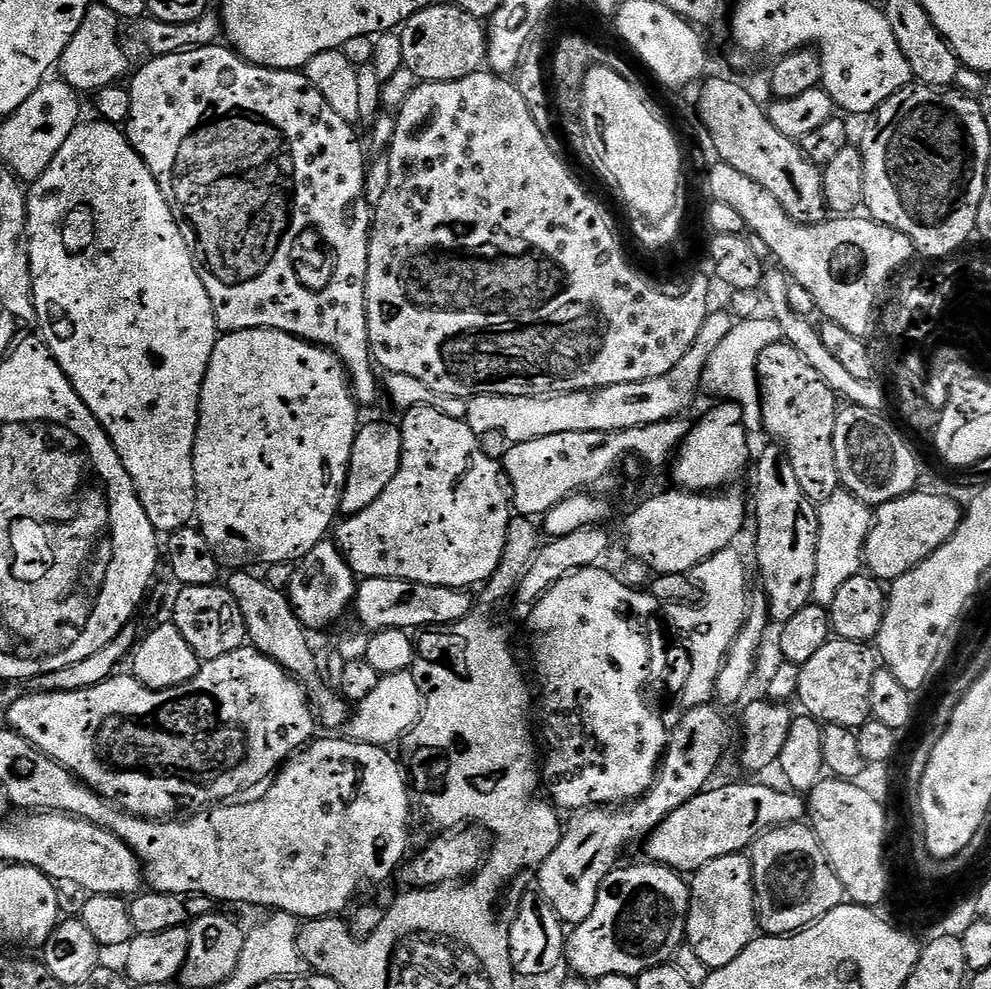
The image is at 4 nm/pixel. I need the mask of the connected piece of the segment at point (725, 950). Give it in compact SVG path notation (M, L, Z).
M744 854L714 858L714 862L706 862L706 866L691 873L690 887L692 905L688 908L687 947L702 958L709 970L730 966L758 935L751 859Z

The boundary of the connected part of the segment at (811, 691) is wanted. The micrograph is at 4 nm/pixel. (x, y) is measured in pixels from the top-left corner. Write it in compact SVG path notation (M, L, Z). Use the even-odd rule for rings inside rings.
M833 638L810 658L810 662L800 665L798 690L795 699L807 715L820 721L821 725L833 724L859 730L872 715L870 706L870 686L878 667L878 652L871 643L860 643Z

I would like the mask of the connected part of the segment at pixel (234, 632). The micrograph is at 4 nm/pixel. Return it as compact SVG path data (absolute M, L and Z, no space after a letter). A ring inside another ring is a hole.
M219 583L184 586L179 591L172 604L170 623L176 627L178 634L182 634L182 638L186 638L186 646L190 646L202 662L222 658L222 654L245 647L248 639L246 622L242 618L242 610L238 610L238 602L234 602L234 594L230 594L226 586Z

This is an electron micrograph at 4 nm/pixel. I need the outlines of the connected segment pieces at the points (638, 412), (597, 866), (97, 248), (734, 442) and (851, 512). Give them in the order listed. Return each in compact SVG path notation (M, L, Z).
M709 311L706 322L702 322L702 330L698 330L698 339L686 354L682 354L682 362L674 366L662 378L646 378L646 382L622 382L614 386L598 388L590 392L570 392L559 396L499 396L498 394L482 394L468 400L466 420L470 430L481 438L487 438L491 432L501 432L508 439L509 445L518 442L534 442L534 438L546 438L546 434L566 434L567 432L621 432L638 426L650 426L654 422L674 420L685 415L684 411L692 404L696 392L701 391L703 370L722 340L730 334L737 324L737 317L728 312Z
M712 704L701 708L689 708L683 713L680 725L670 732L668 750L660 762L656 782L638 800L627 806L609 810L607 807L590 808L579 813L571 825L565 827L564 836L558 842L554 854L538 869L539 895L544 896L565 925L575 926L590 918L598 890L606 874L617 867L624 848L635 840L643 841L678 806L690 802L699 792L709 787L712 775L728 748L728 724L722 713Z
M101 118L93 119L89 124L77 123L76 129L68 135L66 142L62 142L62 150L54 154L54 162L46 166L46 170L37 180L31 181L26 192L27 241L32 271L33 304L37 310L36 324L38 329L40 328L39 335L44 345L74 386L78 398L82 398L90 414L94 414L94 418L104 428L114 450L118 450L118 458L122 458L122 466L126 466L126 474L130 474L134 482L134 490L142 502L142 510L146 510L146 518L150 518L157 533L171 534L179 528L189 527L196 519L196 483L192 451L200 417L202 382L210 366L210 354L214 354L218 329L210 294L206 294L206 286L202 286L202 278L195 262L192 261L192 251L186 246L182 225L176 221L176 215L166 202L154 174L150 174L146 162L132 149L127 135L117 125L109 124Z
M720 402L712 408L697 424L691 425L687 440L680 445L674 457L670 473L681 489L701 494L712 494L727 489L744 471L749 471L748 439L750 433L744 428L743 412L733 403Z
M841 488L817 507L819 514L819 542L813 601L830 607L845 582L859 575L863 569L864 546L872 528L873 511L867 504Z

